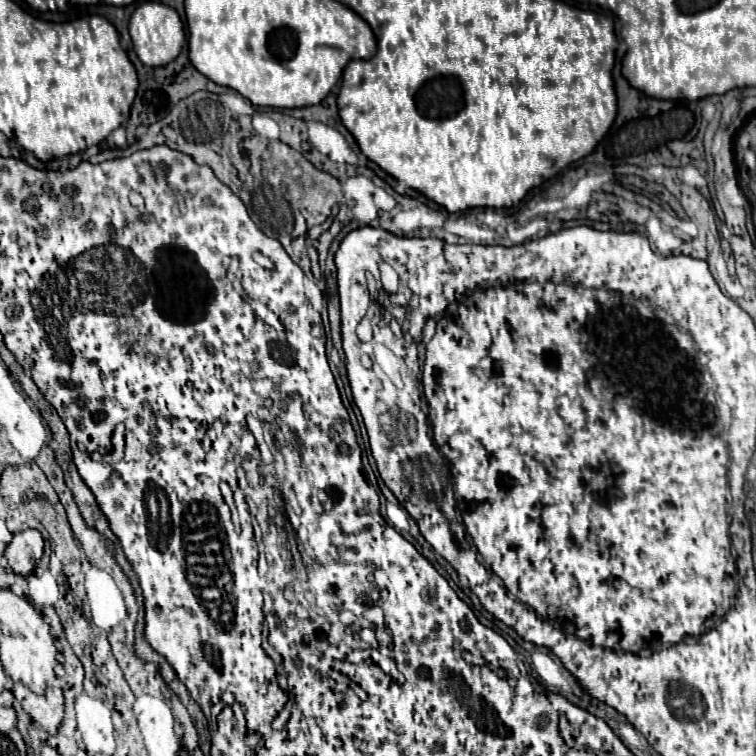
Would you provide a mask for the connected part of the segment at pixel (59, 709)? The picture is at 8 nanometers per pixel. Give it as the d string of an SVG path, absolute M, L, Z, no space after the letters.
M53 681L47 687L47 695L43 697L35 695L31 689L27 689L21 683L15 685L13 695L39 727L43 727L49 735L57 735L57 729L65 715L65 699L57 681Z

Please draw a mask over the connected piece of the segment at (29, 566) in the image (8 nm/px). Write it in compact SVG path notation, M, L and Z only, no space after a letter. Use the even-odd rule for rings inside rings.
M27 529L13 535L13 541L5 549L5 557L9 567L17 575L29 575L43 557L43 537L35 529Z

